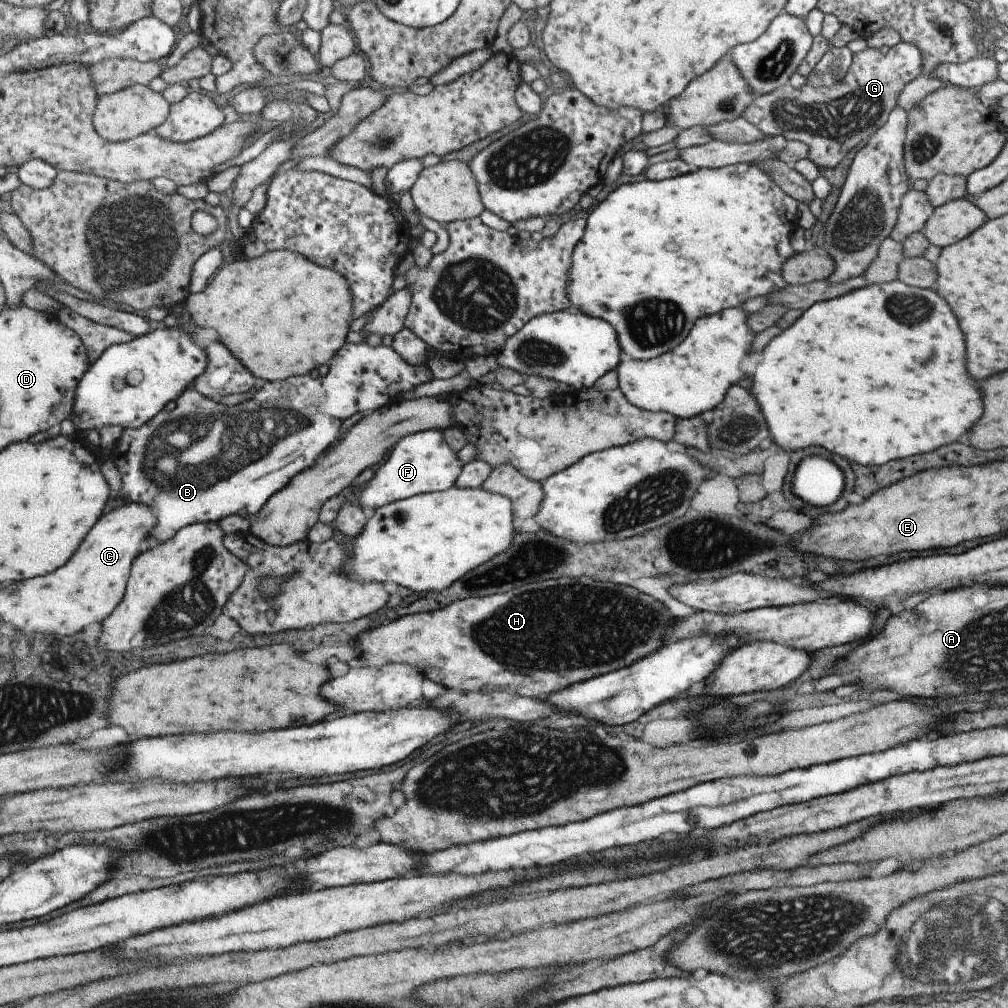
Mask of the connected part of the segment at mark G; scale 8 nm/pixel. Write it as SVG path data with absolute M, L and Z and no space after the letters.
M899 41L893 47L888 48L885 55L881 54L879 48L866 47L852 54L852 61L847 72L839 82L828 87L804 85L800 88L793 88L789 83L785 83L770 93L753 98L744 110L743 118L766 137L781 135L786 141L803 142L809 150L807 159L814 162L816 166L833 167L851 148L863 144L875 130L883 126L887 115L896 106L897 95L901 89L910 80L921 74L923 74L921 55L918 48L912 44Z

